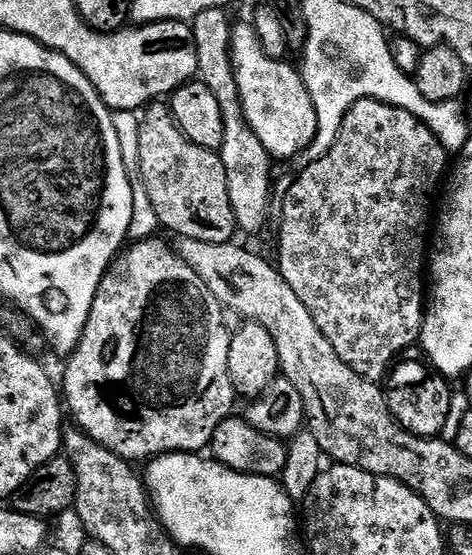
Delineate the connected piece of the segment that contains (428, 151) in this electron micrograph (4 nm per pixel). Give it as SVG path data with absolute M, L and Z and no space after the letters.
M359 100L351 110L344 116L344 125L340 128L340 136L334 142L334 146L320 160L315 160L312 164L303 165L299 170L300 177L293 182L288 188L288 193L284 196L284 217L280 220L280 262L278 261L278 269L281 275L284 276L286 282L290 284L290 288L302 300L302 305L310 312L310 317L314 318L319 330L330 340L331 346L334 346L334 351L338 353L338 357L349 364L350 369L356 374L360 374L362 378L380 382L387 377L390 369L393 367L394 361L407 350L411 344L415 345L420 339L420 331L424 325L424 313L426 311L426 257L430 252L430 240L427 240L424 235L428 232L428 223L432 220L432 199L436 196L436 191L440 188L440 179L444 176L444 171L447 170L448 164L444 159L449 159L450 153L448 149L442 146L442 142L435 134L428 129L427 124L424 124L414 114L410 114L406 110L402 110L396 104L387 104L381 100Z

